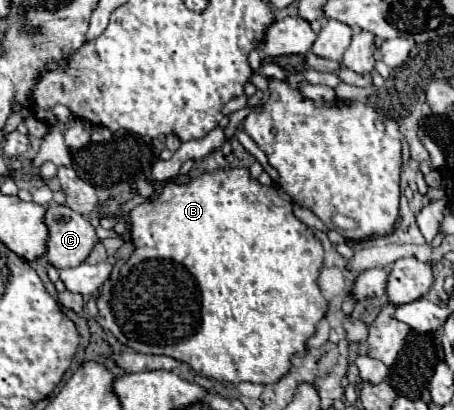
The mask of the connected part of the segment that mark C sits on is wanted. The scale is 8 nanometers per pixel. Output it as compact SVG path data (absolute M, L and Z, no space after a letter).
M52 205L46 213L50 239L48 253L42 257L56 269L80 265L98 243L94 225L64 205Z

